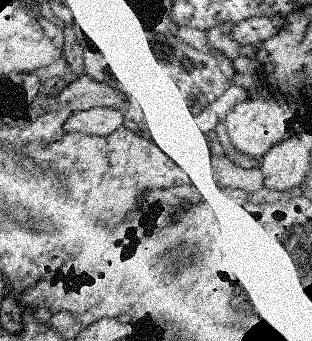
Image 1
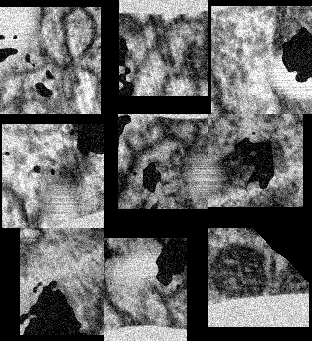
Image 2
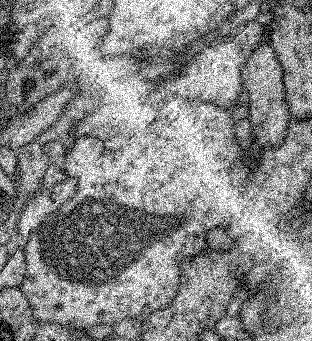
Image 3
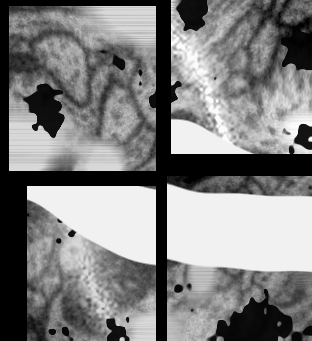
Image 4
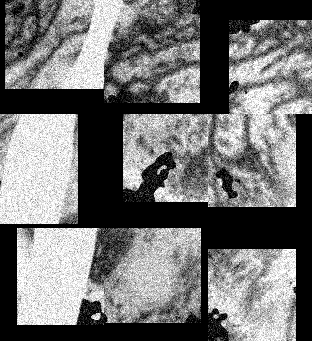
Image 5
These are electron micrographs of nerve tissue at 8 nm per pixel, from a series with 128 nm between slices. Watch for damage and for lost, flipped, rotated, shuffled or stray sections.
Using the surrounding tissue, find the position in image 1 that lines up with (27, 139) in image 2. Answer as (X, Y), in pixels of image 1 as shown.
(305, 45)

